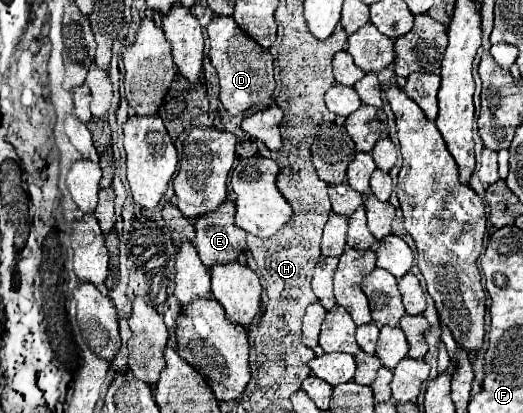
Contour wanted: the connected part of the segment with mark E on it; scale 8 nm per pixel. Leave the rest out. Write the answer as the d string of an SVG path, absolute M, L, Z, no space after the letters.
M231 190L227 202L219 206L219 210L205 214L195 222L195 232L195 248L207 270L215 264L239 260L247 248L247 232L235 226L235 198L231 198Z

